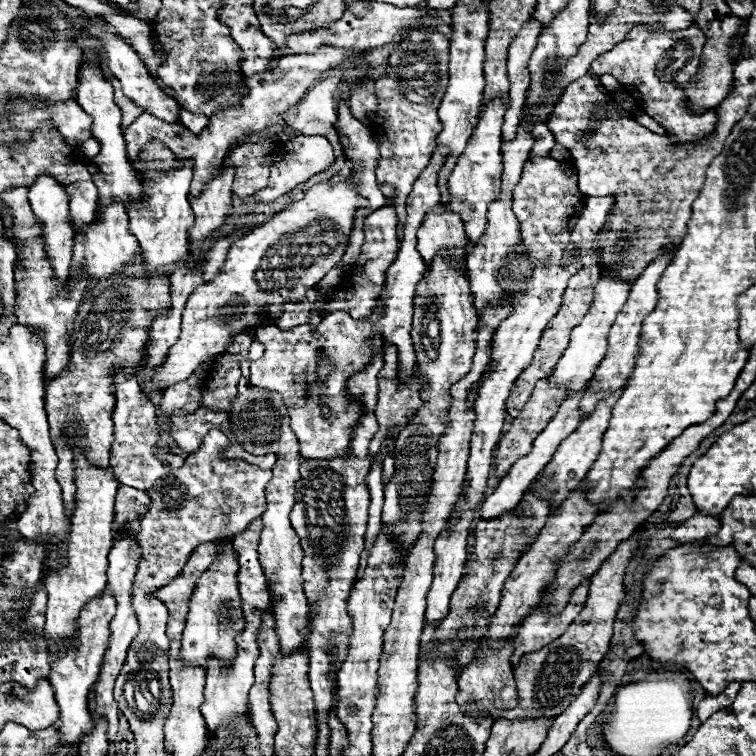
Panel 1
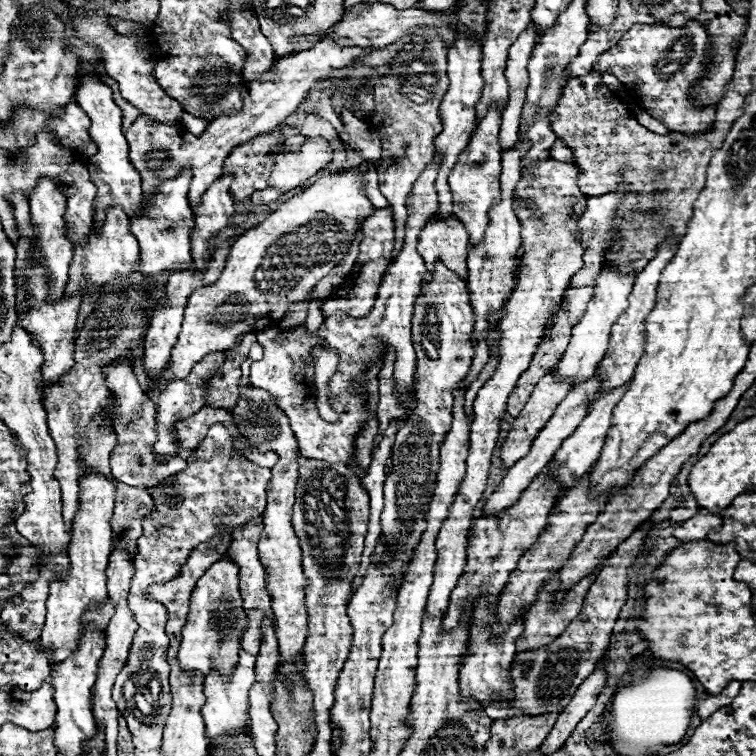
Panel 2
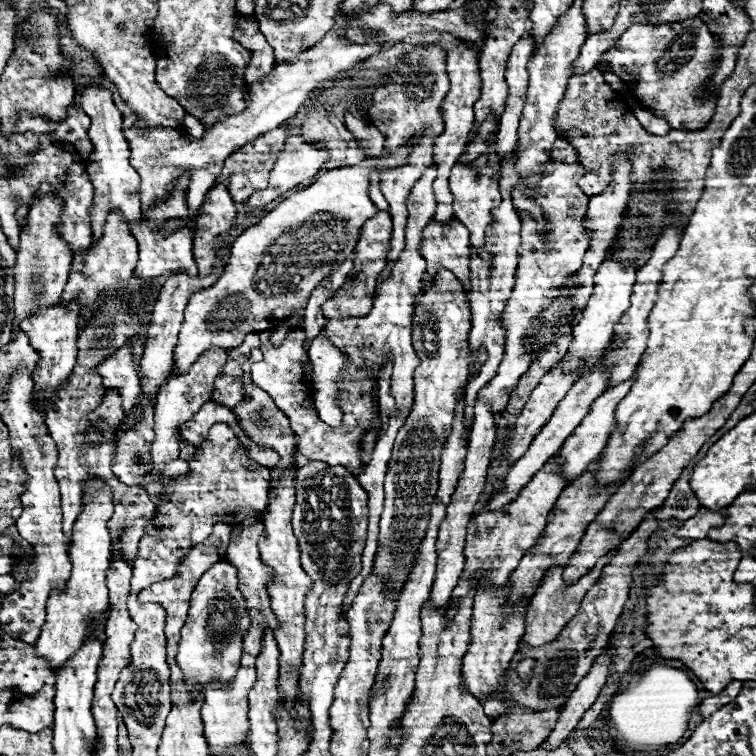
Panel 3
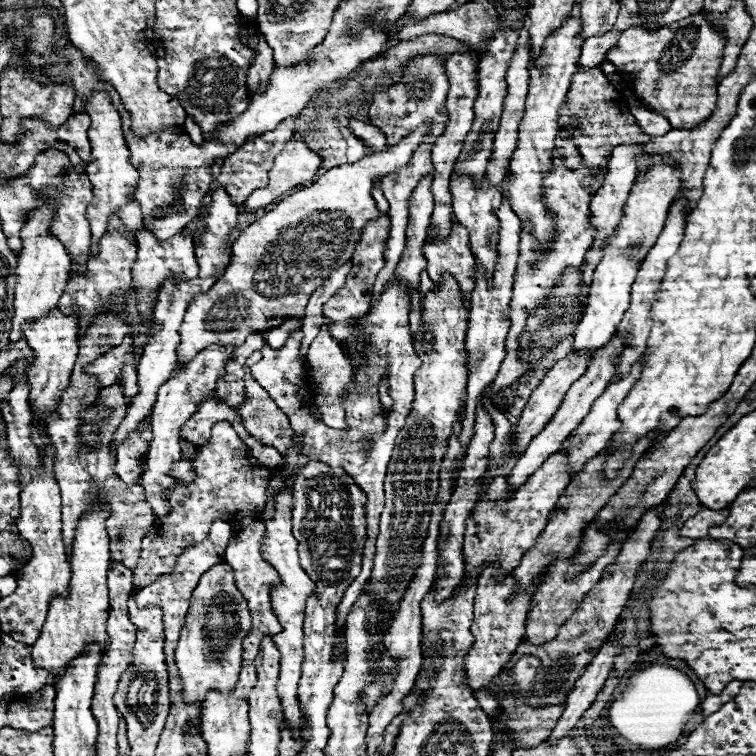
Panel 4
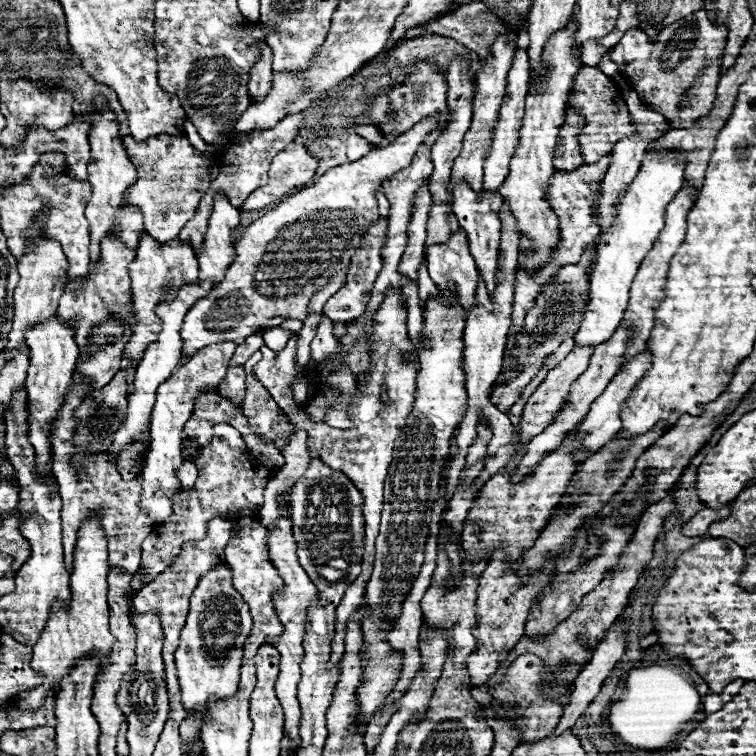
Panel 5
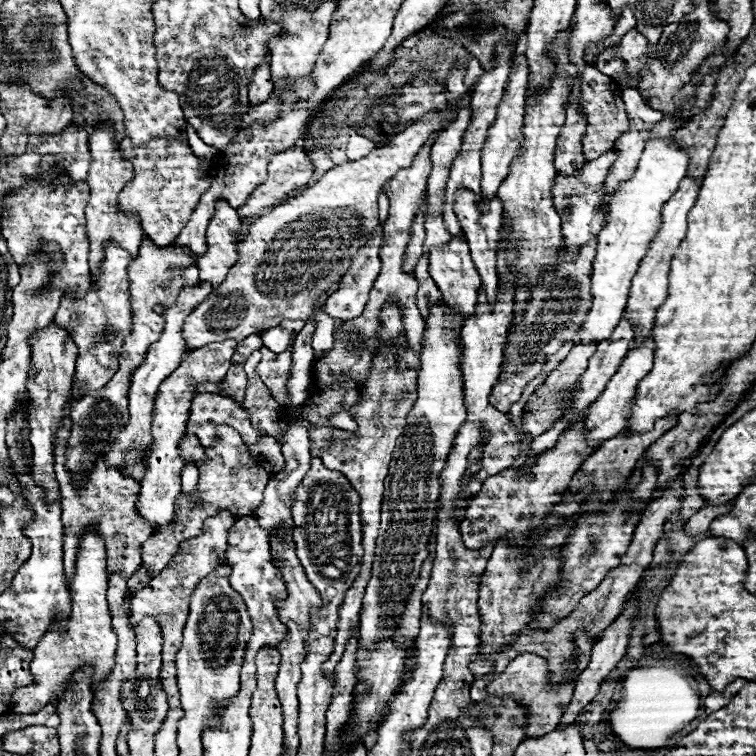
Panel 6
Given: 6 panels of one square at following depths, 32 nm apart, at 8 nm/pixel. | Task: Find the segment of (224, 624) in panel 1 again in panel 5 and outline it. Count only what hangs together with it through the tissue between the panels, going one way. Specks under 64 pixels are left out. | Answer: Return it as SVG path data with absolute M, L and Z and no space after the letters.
M222 564L212 568L208 574L202 576L190 598L190 612L186 618L186 626L182 628L180 634L180 646L176 650L176 668L180 678L182 704L186 708L196 710L194 716L188 716L180 726L180 736L184 744L190 744L200 736L208 698L212 694L224 698L236 692L242 664L242 648L250 630L252 618L248 612L248 604L242 600L240 592L236 592L236 588L232 586L230 566Z

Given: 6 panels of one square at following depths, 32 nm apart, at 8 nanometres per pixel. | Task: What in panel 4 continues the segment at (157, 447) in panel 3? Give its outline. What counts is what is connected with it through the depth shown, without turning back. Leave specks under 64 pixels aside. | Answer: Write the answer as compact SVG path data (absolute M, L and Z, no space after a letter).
M210 346L206 350L202 350L184 370L176 370L172 374L172 378L160 386L158 390L158 398L152 410L152 432L154 432L154 440L150 442L150 452L148 452L148 468L142 474L142 486L146 490L146 500L154 510L154 516L166 516L168 514L168 500L166 500L166 492L176 484L176 480L172 476L168 476L166 472L170 470L172 462L180 460L180 424L184 424L188 418L192 418L192 414L196 412L196 408L200 406L200 400L208 398L214 394L214 386L216 380L224 374L226 362L230 358L230 352L234 348L232 346Z

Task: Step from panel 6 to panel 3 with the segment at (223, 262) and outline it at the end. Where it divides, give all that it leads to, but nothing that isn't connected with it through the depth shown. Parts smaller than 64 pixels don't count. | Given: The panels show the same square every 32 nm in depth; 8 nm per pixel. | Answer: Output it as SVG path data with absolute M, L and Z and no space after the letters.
M216 182L204 196L202 206L198 208L192 254L200 276L206 276L212 264L218 260L216 250L220 248L220 234L234 226L236 206L228 194L228 184Z

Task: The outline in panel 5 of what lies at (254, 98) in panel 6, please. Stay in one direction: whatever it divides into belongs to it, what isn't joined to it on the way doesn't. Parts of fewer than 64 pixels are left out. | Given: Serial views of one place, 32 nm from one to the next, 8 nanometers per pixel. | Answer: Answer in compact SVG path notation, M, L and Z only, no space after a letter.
M260 44L260 60L250 72L248 80L248 90L250 98L264 98L268 90L272 88L272 50L266 44Z

